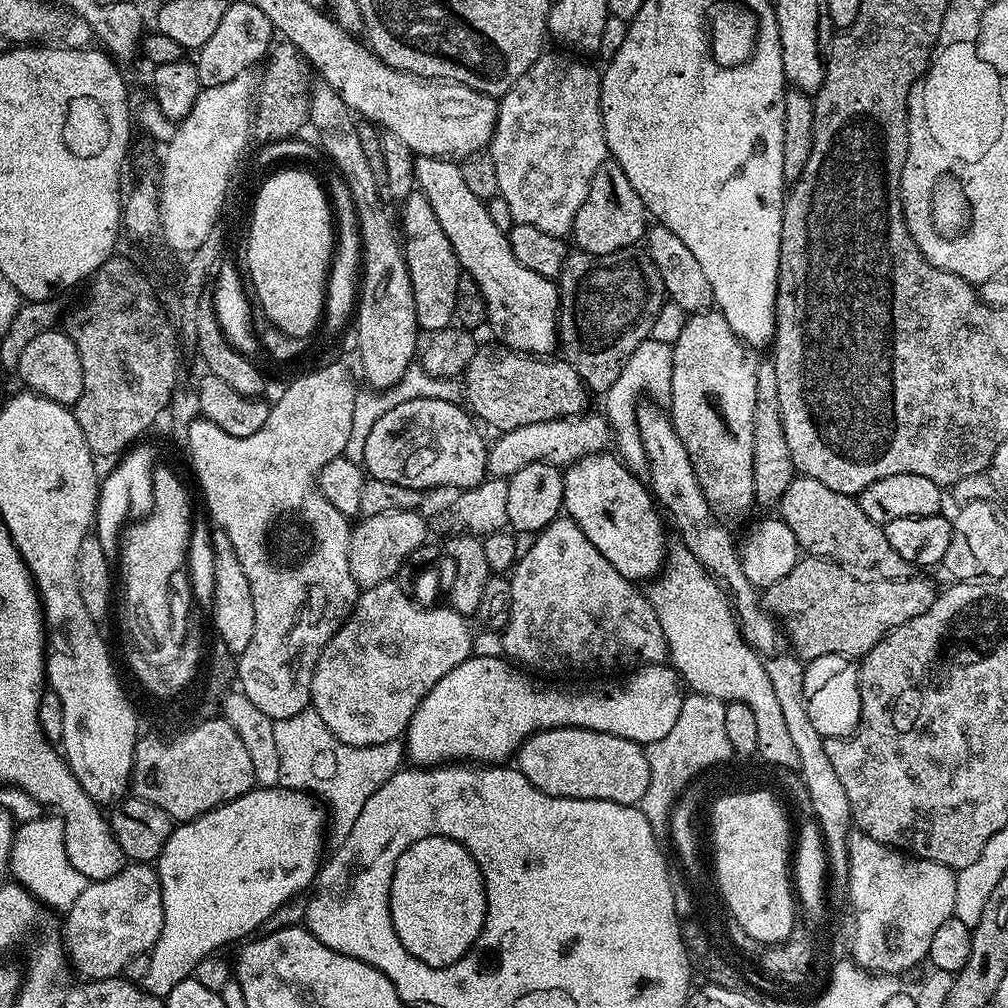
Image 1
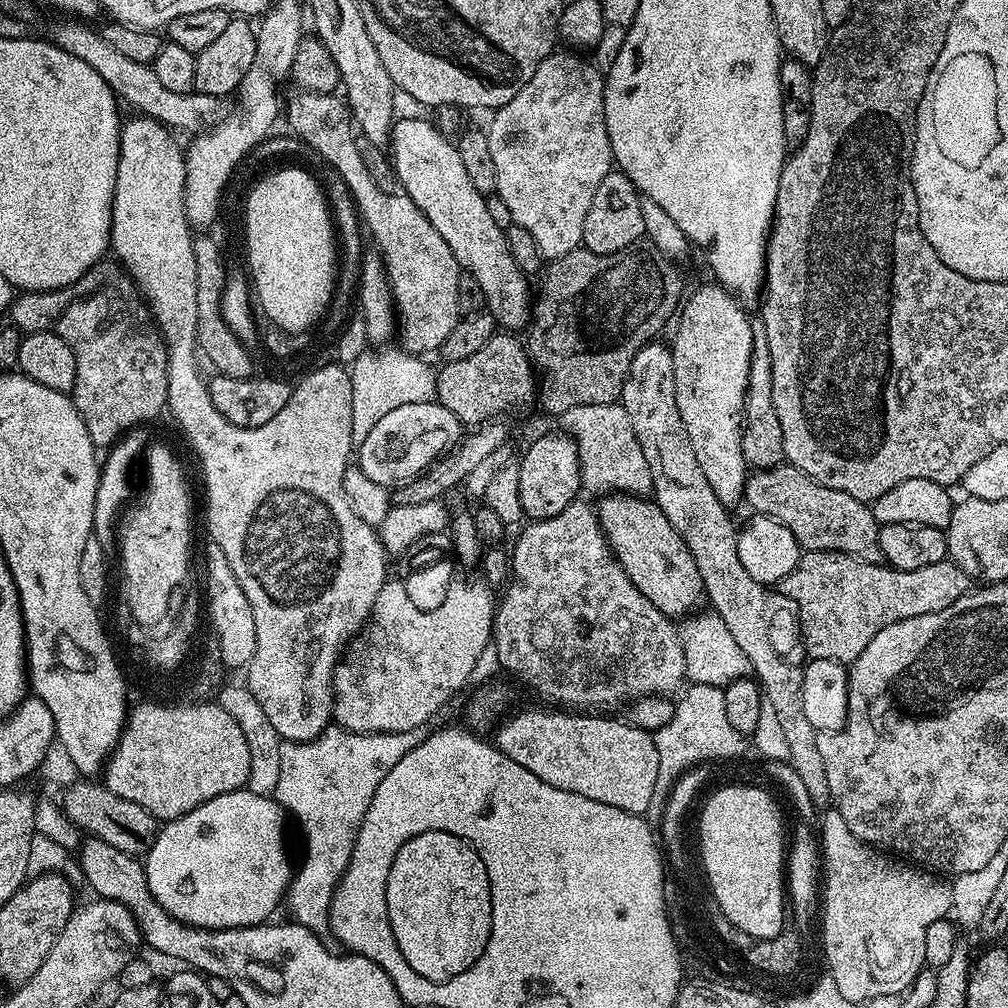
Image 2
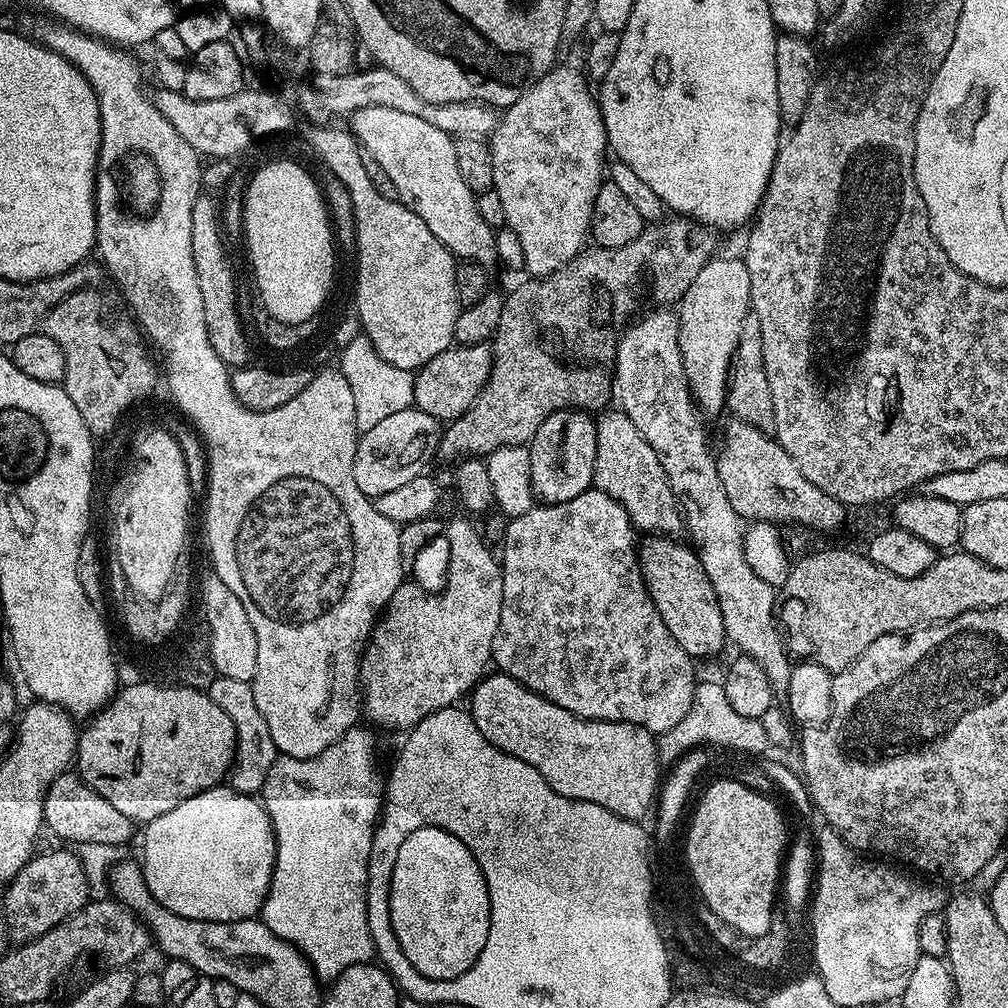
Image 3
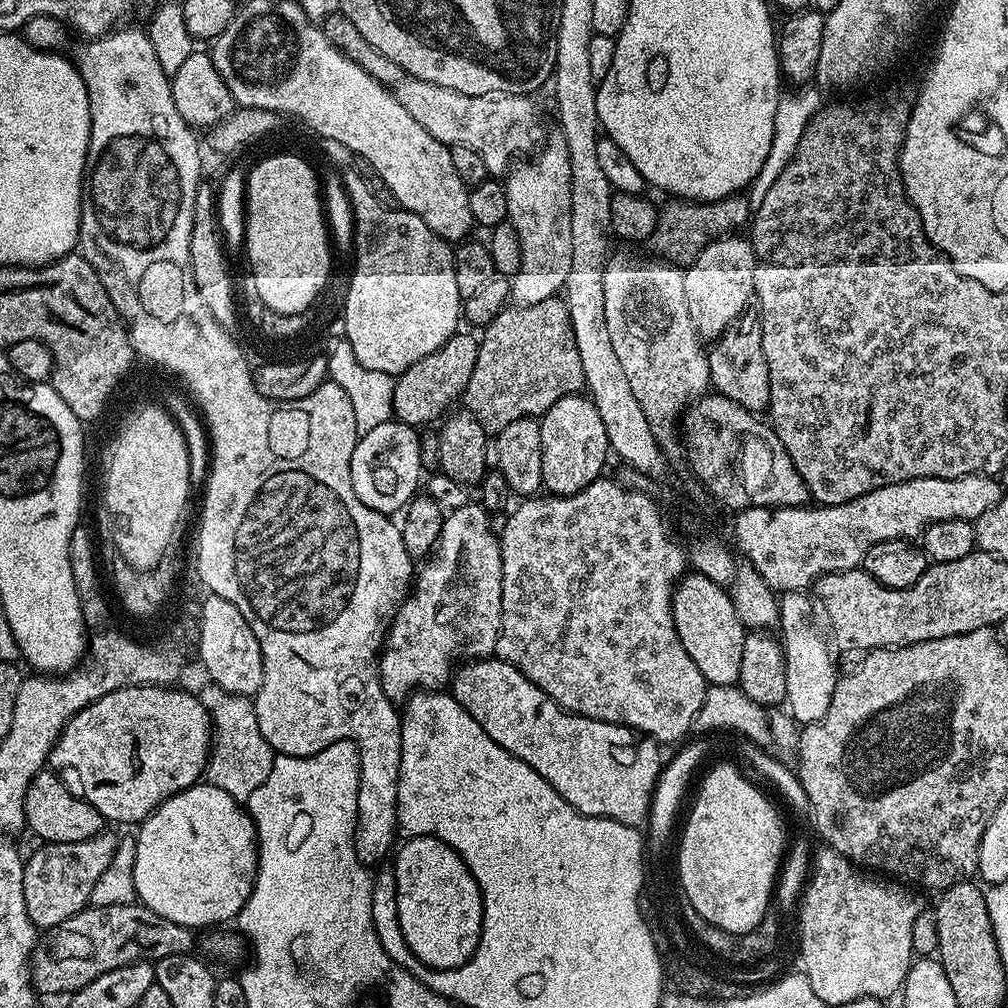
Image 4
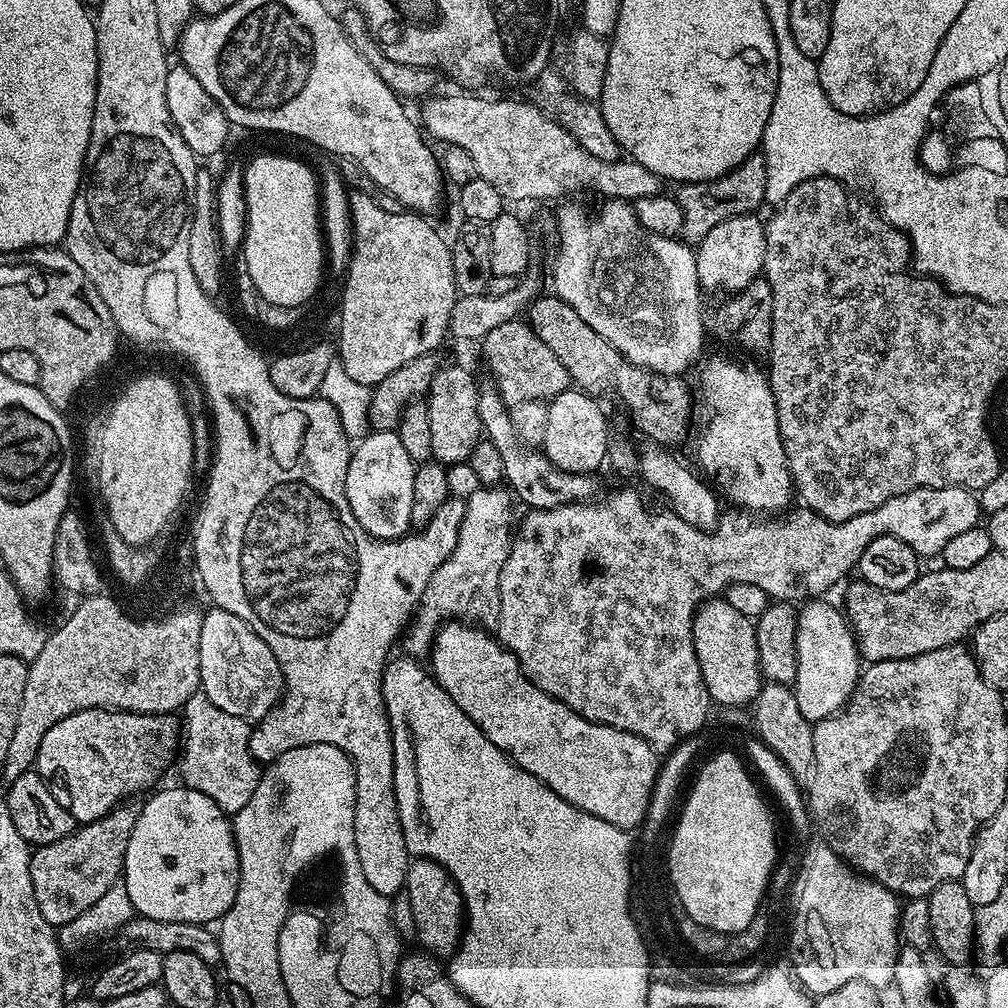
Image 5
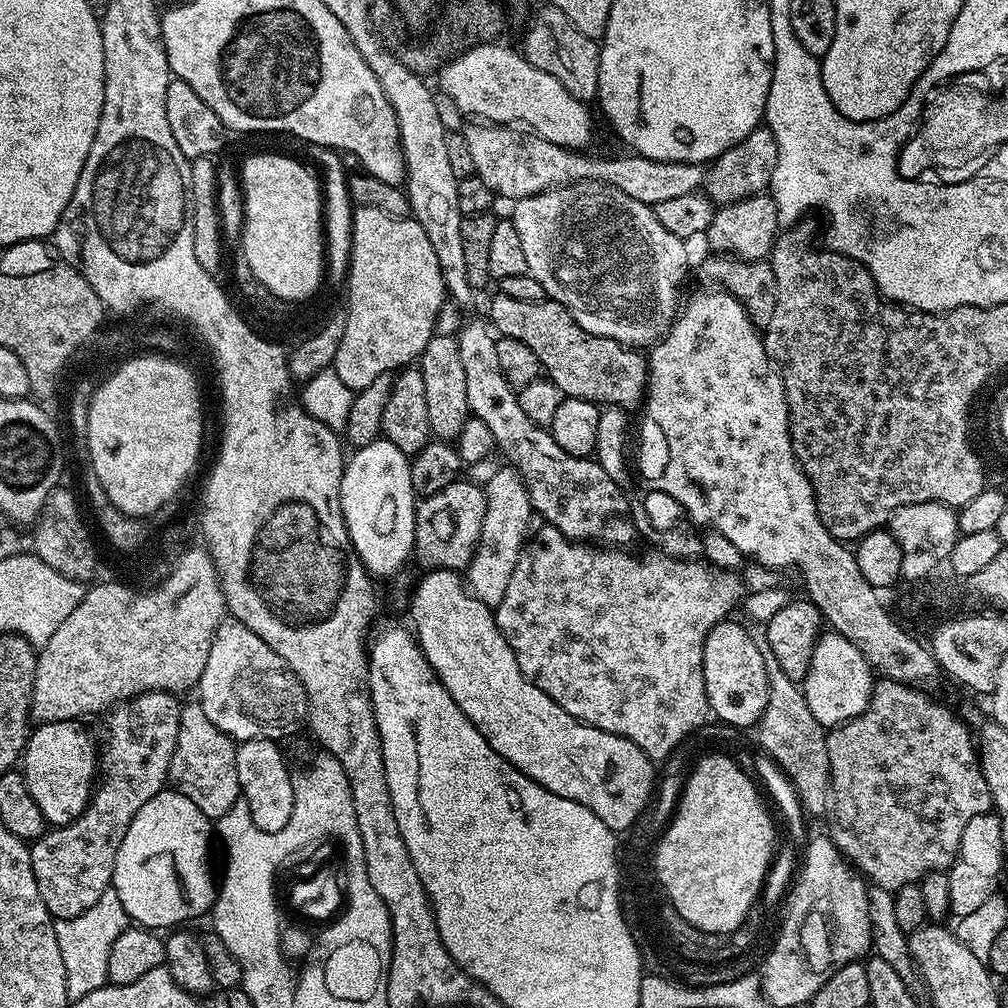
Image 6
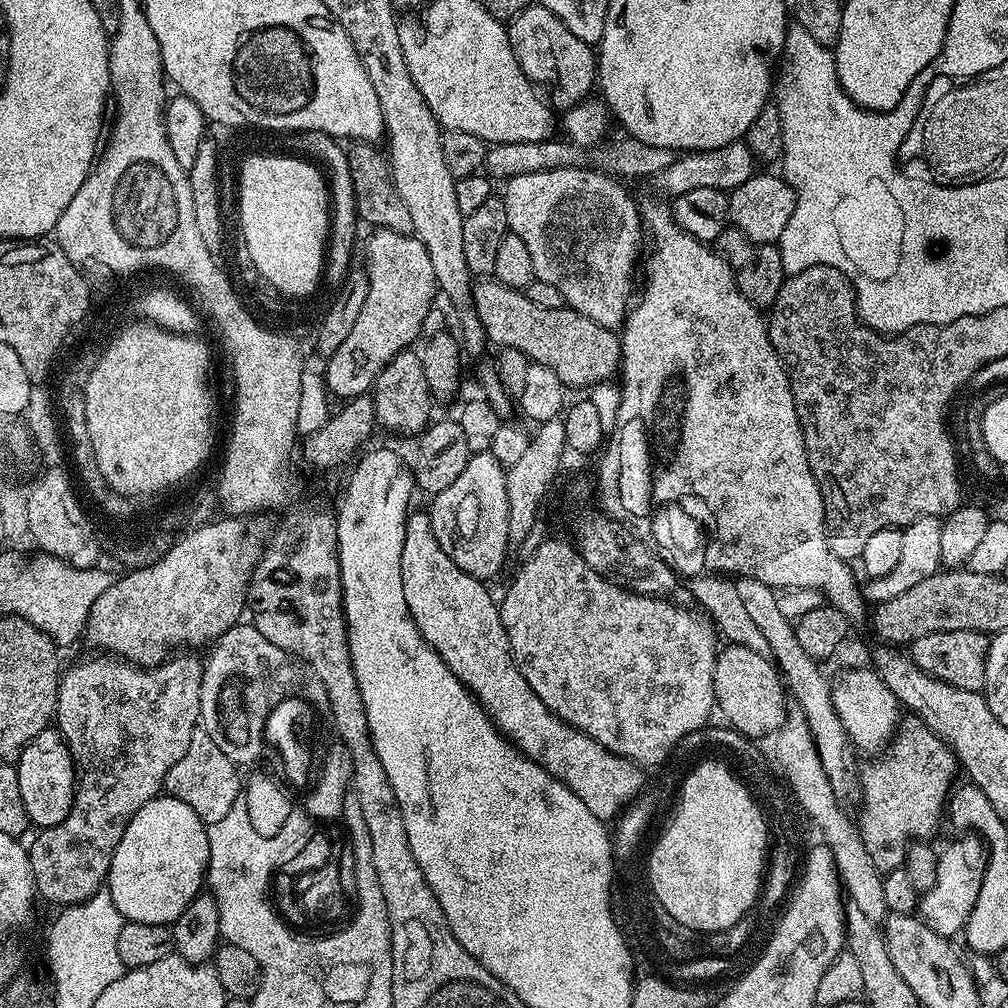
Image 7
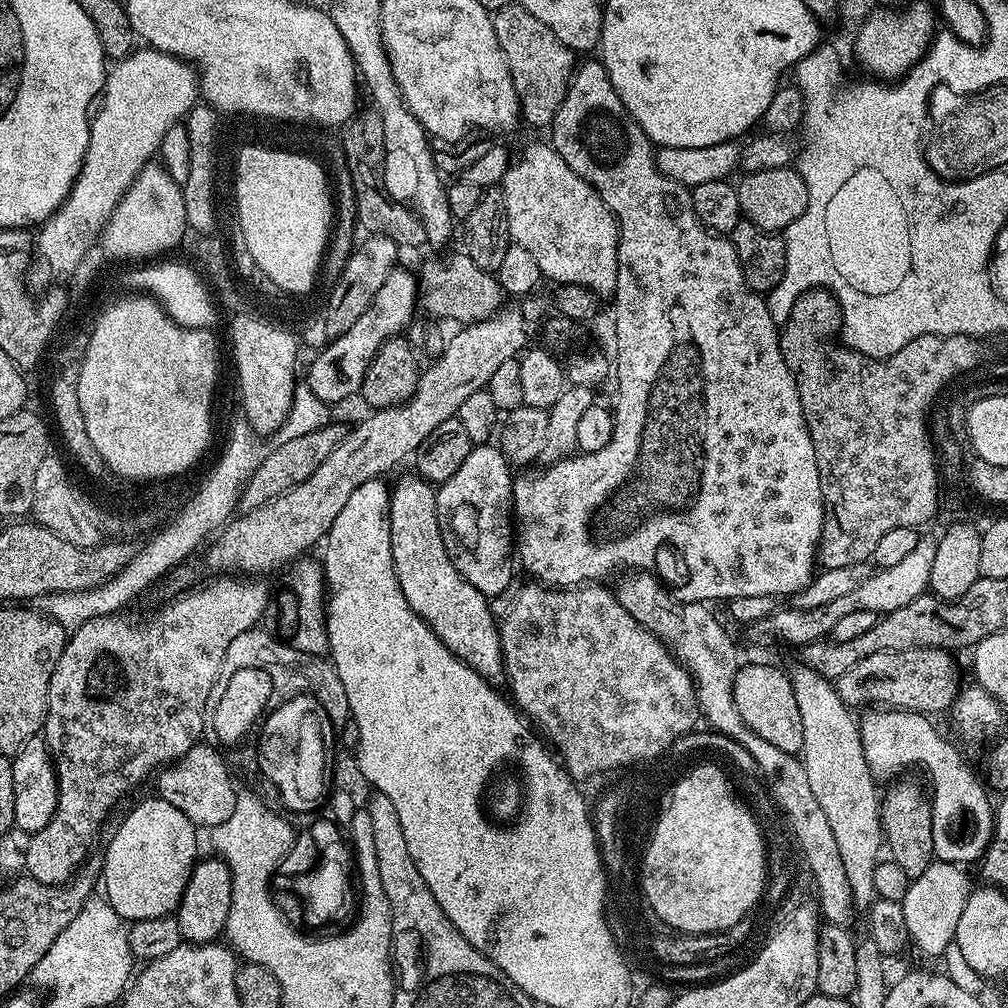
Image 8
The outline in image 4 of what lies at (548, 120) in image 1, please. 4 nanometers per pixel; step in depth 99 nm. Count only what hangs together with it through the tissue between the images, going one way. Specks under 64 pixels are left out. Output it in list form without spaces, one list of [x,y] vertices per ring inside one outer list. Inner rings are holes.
[[[543,147],[534,157],[523,161],[516,170],[511,169],[504,185],[507,190],[508,222],[518,231],[522,245],[522,265],[518,274],[511,277],[511,299],[515,305],[537,305],[538,302],[553,299],[562,289],[569,276],[571,255],[570,223],[570,164],[569,154],[564,148]]]

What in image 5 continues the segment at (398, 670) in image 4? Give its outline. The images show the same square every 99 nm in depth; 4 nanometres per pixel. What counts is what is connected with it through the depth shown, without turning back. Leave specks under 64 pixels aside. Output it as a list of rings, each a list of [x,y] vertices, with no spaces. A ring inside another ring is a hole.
[[[481,486],[464,500],[464,517],[458,530],[458,542],[450,558],[446,558],[446,562],[434,570],[434,578],[430,578],[420,599],[420,606],[403,633],[402,645],[409,657],[427,657],[432,651],[436,631],[449,620],[495,625],[500,613],[498,578],[502,574],[502,566],[506,566],[514,535],[512,504],[513,493],[504,486]]]

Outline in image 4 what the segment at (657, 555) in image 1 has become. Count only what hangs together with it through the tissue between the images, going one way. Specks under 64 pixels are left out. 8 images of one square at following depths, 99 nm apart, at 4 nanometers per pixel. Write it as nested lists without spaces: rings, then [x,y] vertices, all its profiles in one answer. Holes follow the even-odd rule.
[[[689,571],[680,577],[672,590],[674,628],[686,654],[694,658],[694,666],[702,670],[709,685],[735,685],[742,670],[742,642],[746,629],[734,610],[729,589],[718,582],[710,582],[700,572]]]

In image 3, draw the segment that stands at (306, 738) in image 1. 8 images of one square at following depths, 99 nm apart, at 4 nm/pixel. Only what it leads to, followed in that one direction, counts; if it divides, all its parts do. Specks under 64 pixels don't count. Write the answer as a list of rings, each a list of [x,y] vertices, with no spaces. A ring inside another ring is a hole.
[[[357,726],[314,758],[277,755],[264,783],[262,803],[276,835],[276,861],[259,919],[275,936],[300,949],[321,981],[331,982],[350,966],[369,963],[374,949],[368,925],[368,863],[382,811],[375,738]]]

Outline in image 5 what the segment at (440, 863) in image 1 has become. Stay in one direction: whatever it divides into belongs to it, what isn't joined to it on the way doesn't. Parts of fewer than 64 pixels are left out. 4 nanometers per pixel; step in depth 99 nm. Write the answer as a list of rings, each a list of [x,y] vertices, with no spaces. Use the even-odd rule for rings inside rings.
[[[413,859],[408,866],[404,894],[408,896],[408,904],[421,942],[419,945],[435,956],[448,956],[455,952],[463,933],[464,904],[452,876],[433,860]]]

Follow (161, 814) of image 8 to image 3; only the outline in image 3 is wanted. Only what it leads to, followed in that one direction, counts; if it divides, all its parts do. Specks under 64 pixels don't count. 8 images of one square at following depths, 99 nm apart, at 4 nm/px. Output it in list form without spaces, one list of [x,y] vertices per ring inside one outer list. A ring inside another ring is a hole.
[[[217,786],[202,794],[194,794],[194,798],[186,798],[186,802],[162,814],[162,818],[150,821],[143,832],[144,877],[150,886],[150,894],[154,894],[162,906],[186,918],[214,922],[251,920],[259,913],[272,881],[276,835],[268,812],[256,796],[247,796],[231,786]]]

